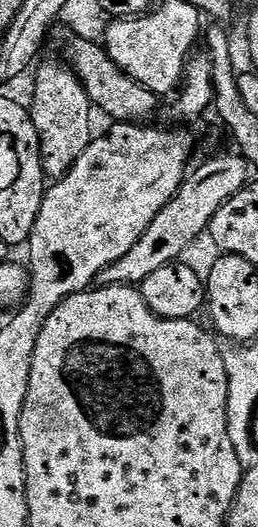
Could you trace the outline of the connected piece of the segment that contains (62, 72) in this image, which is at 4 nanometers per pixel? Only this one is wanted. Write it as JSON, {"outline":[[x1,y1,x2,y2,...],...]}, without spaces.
{"outline":[[61,61,44,62,37,67,38,75,37,70,33,75,34,103,29,103,28,109,30,118,36,124,36,132,40,136,42,171,45,172,47,179,57,180,63,178,72,168,72,164,76,164,76,160,80,160,83,152,90,147,92,103,82,86,82,81,69,65]]}

